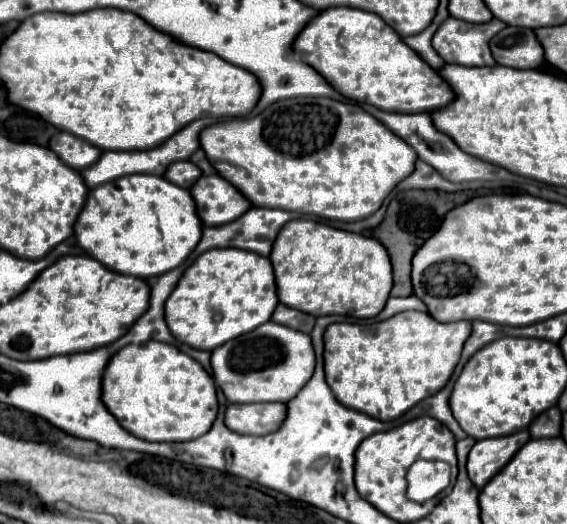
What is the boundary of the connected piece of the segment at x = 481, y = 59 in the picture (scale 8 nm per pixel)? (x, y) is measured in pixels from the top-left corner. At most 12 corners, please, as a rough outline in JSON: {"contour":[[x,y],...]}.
{"contour":[[448,17],[432,37],[446,63],[494,65],[488,43],[498,19]]}

